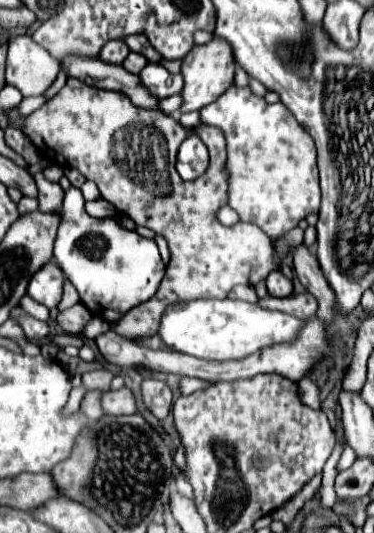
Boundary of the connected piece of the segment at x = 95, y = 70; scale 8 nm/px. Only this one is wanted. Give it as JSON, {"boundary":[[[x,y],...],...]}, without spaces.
{"boundary":[[[64,56],[60,62],[66,76],[78,78],[86,84],[92,84],[94,88],[102,90],[114,90],[126,94],[136,106],[142,108],[158,108],[158,100],[152,98],[144,86],[140,86],[140,80],[136,74],[126,72],[122,66],[106,64],[92,56]]]}

